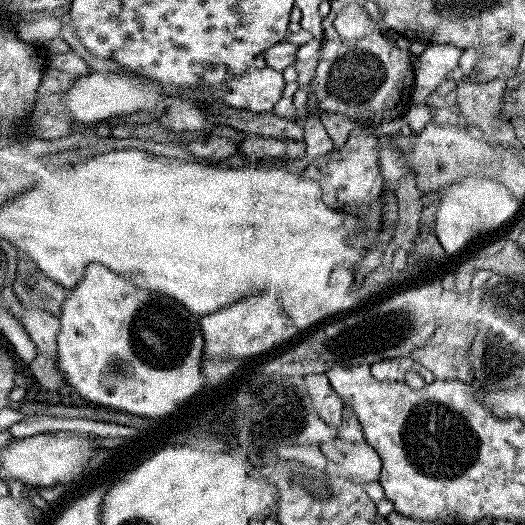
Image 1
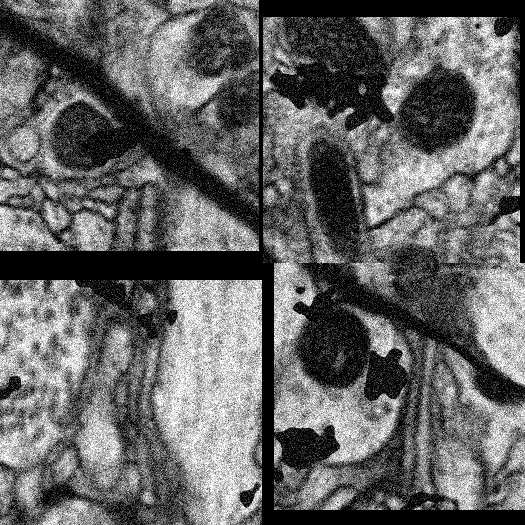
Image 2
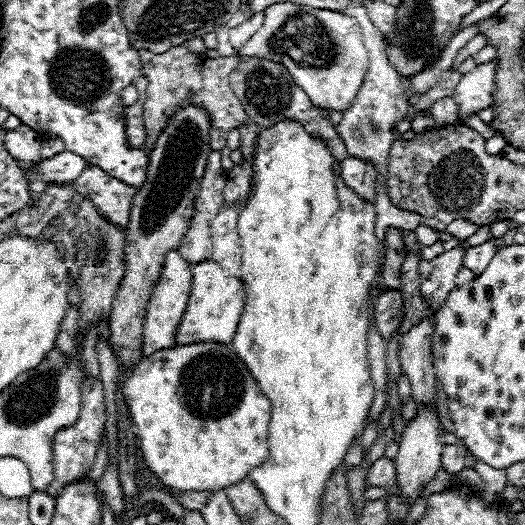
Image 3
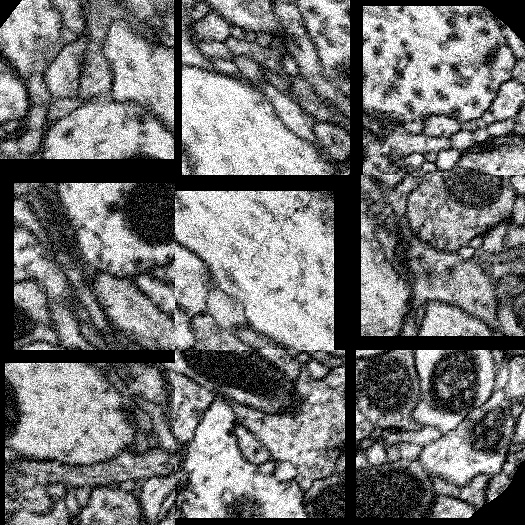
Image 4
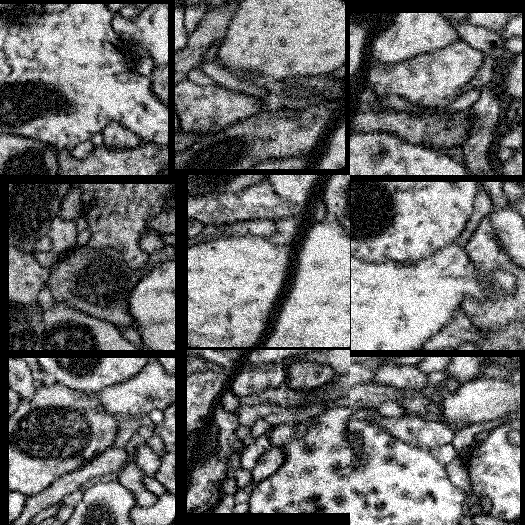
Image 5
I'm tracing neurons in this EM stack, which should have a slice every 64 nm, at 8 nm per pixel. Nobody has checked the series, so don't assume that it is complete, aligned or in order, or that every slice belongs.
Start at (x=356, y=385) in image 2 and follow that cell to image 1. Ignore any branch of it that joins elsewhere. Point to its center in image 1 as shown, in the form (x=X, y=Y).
(x=120, y=352)

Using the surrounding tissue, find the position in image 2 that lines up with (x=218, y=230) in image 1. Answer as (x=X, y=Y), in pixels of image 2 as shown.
(x=229, y=309)

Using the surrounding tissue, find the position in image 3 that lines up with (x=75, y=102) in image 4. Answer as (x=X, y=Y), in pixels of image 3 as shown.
(x=218, y=493)

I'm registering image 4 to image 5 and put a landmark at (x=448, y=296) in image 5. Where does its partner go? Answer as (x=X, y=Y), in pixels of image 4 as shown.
(x=159, y=72)

